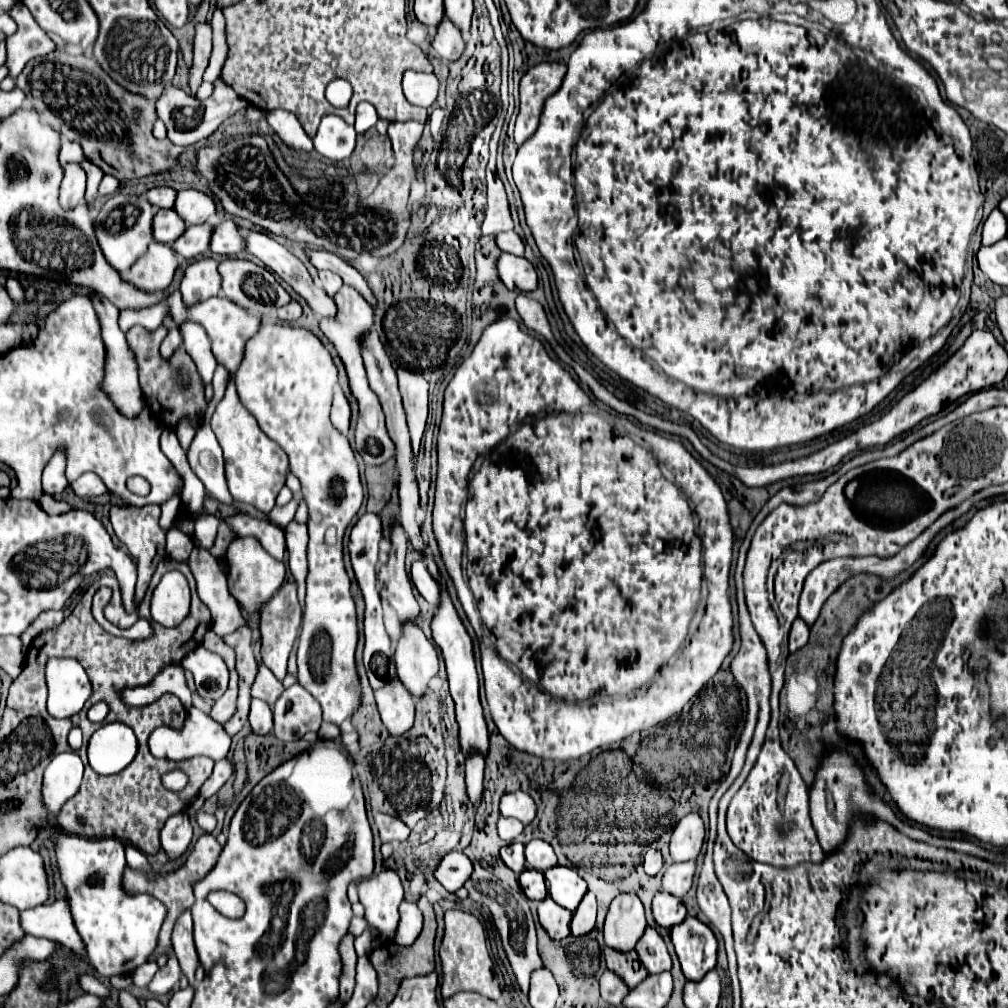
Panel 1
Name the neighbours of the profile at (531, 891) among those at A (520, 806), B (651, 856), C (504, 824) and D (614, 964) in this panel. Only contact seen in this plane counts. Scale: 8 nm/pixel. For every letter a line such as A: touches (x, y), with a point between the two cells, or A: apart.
A: apart
B: apart
C: apart
D: apart

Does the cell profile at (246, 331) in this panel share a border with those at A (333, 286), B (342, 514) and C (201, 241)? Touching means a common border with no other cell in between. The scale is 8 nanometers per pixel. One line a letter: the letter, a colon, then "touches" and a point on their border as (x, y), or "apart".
A: apart
B: touches (242, 350)
C: apart

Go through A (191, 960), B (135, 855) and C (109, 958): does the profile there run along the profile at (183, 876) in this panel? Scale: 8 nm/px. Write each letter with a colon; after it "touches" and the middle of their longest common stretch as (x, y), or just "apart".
A: touches (173, 926)
B: touches (137, 868)
C: touches (153, 897)

